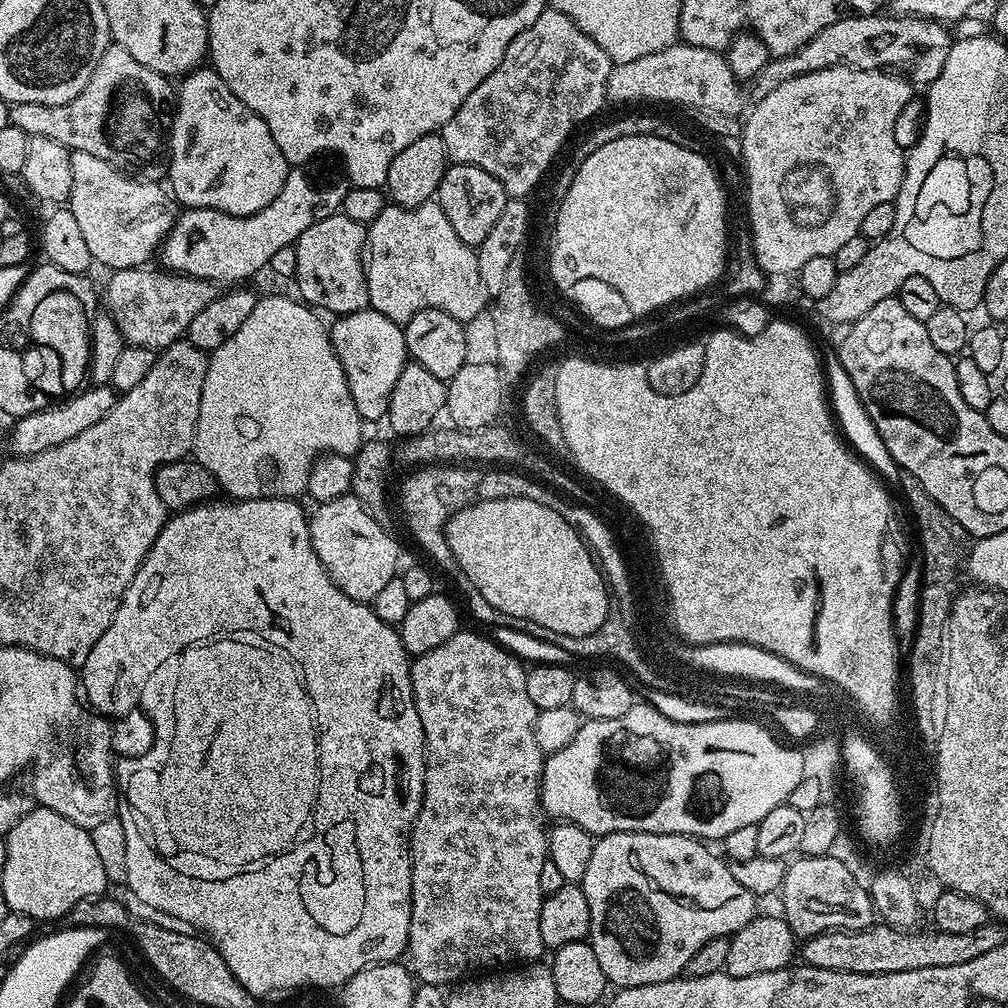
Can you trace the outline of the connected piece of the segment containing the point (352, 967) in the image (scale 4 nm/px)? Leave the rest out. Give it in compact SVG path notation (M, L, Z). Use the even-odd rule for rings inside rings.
M213 498L203 504L196 504L193 508L185 508L183 512L169 515L168 521L164 523L164 529L158 534L158 538L154 542L154 546L148 551L148 556L142 562L142 566L138 570L138 574L134 578L134 582L130 582L130 586L126 590L126 594L122 598L122 602L118 606L118 614L114 614L114 622L110 622L110 626L106 630L106 634L102 634L102 638L98 638L98 642L94 642L94 650L90 650L90 655L86 657L84 667L79 669L78 676L82 681L82 692L88 695L88 700L101 712L104 716L116 716L123 718L130 712L137 711L136 695L140 692L140 688L144 688L144 679L147 678L148 672L152 672L152 668L156 664L160 664L160 656L162 654L170 654L176 652L176 648L180 648L184 644L192 644L192 640L200 640L204 636L212 636L212 632L253 632L262 638L266 638L266 642L274 642L274 646L278 646L282 650L288 652L288 656L297 668L300 675L304 678L304 688L308 692L308 696L312 700L312 711L316 713L316 730L318 733L318 747L320 749L320 785L316 791L316 807L312 810L312 819L310 821L310 833L312 837L309 840L301 839L299 843L281 852L279 856L272 857L272 860L264 869L254 870L253 872L243 872L242 874L234 874L234 878L222 878L221 880L203 880L202 878L190 878L190 874L182 874L178 870L174 870L174 866L170 866L170 862L166 862L158 854L158 850L154 847L151 839L146 835L148 831L148 823L146 818L142 818L142 814L138 814L138 810L134 810L134 806L127 802L121 803L118 808L118 815L122 822L122 830L126 830L126 870L128 878L126 888L129 888L142 903L148 908L153 908L156 912L161 912L164 916L173 916L176 920L181 920L184 924L189 924L192 928L201 928L203 935L210 938L211 943L215 945L217 951L220 952L221 958L225 960L226 966L233 972L235 978L246 988L246 990L257 998L267 997L268 994L264 988L273 988L276 994L280 994L280 984L294 984L298 990L332 990L337 986L343 986L347 980L354 978L354 974L358 974L364 968L370 967L372 964L387 964L396 962L405 955L408 947L408 935L410 934L410 914L412 913L412 849L410 841L412 838L412 824L416 820L416 815L420 809L422 802L422 794L424 793L424 731L422 730L422 722L418 718L418 710L416 709L416 700L412 696L412 673L410 671L410 657L408 651L402 646L402 638L399 631L393 625L382 622L382 618L378 618L378 614L374 614L371 603L355 600L347 596L342 590L338 590L338 586L330 577L328 571L322 566L322 562L318 558L318 554L314 554L312 543L310 542L310 530L308 529L308 516L306 512L296 505L297 501L292 498L272 498L276 500L268 500L269 498L261 498L258 500L233 500L231 498Z

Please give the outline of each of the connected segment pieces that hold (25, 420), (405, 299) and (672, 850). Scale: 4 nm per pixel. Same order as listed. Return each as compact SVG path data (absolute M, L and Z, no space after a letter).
M92 384L52 408L43 408L29 416L19 417L12 428L13 453L16 456L33 456L62 442L70 442L70 438L82 434L82 430L87 430L89 426L95 426L99 420L106 418L106 414L114 410L117 399L118 393L115 388L108 384Z
M429 202L417 208L400 208L397 204L389 203L382 210L382 214L378 214L378 218L374 218L374 222L367 225L367 230L366 275L368 278L368 303L378 314L386 314L386 318L390 318L395 324L402 326L407 320L414 318L414 314L418 314L418 310L426 310L427 308L442 310L446 314L450 314L450 318L458 318L462 322L469 322L468 320L474 319L483 310L484 303L486 303L486 308L490 297L487 290L482 286L482 278L478 275L476 248L462 242L462 238L458 238L458 234L454 234L454 226L450 226L446 214L442 214L439 203Z
M615 832L596 840L582 887L586 902L590 902L588 940L594 954L598 954L598 963L609 985L622 989L677 979L686 962L706 942L723 936L730 938L758 915L758 897L750 894L746 886L738 886L731 867L708 848L711 847L695 836L653 832Z

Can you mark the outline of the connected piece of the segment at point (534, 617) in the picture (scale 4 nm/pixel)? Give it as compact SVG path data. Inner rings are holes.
M530 498L478 500L451 513L446 531L455 567L464 571L463 579L471 582L494 610L502 610L502 614L510 614L510 618L538 622L538 626L548 624L548 628L556 628L556 632L591 634L606 622L610 591L605 575L597 567L583 537L558 510Z

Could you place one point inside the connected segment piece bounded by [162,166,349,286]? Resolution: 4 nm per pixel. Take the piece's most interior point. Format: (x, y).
(210, 244)

